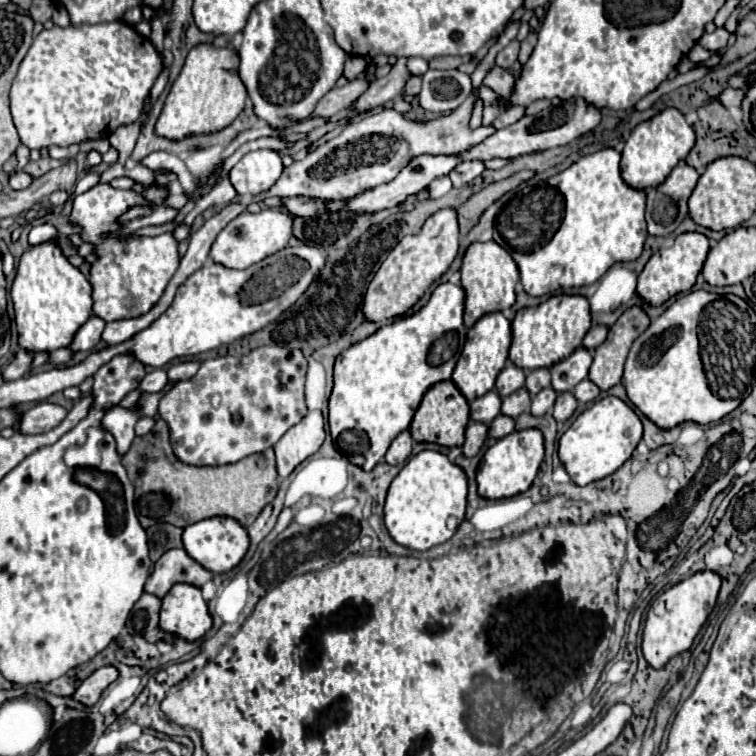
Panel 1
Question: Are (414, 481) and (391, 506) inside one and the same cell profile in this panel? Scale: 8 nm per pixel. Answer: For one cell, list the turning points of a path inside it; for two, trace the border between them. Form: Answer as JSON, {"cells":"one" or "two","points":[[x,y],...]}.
{"cells":"one","points":[[404,497]]}

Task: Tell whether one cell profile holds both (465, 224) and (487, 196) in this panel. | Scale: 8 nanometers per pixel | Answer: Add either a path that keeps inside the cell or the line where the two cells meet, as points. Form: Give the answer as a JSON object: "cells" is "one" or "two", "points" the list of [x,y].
{"cells":"one","points":[[472,211]]}

